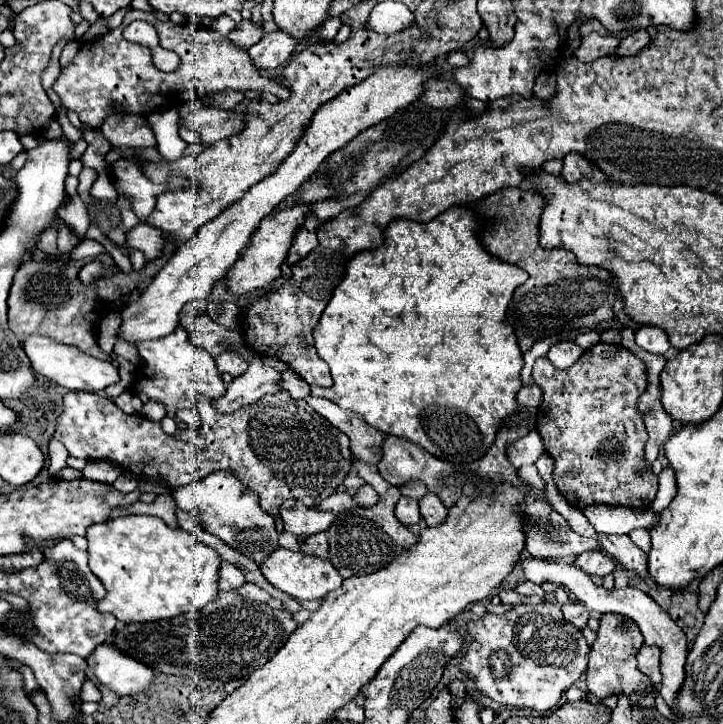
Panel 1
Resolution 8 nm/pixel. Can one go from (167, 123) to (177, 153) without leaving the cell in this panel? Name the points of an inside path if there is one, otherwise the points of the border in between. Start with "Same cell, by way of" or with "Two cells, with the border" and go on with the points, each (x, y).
Same cell, by way of (167, 138)

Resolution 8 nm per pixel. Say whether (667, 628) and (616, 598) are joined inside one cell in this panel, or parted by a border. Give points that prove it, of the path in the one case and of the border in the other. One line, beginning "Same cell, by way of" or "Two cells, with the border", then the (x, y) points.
Same cell, by way of (639, 615)

